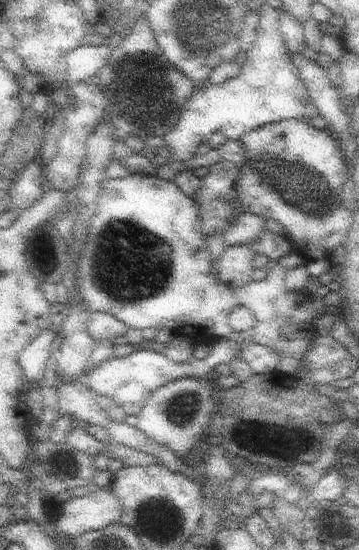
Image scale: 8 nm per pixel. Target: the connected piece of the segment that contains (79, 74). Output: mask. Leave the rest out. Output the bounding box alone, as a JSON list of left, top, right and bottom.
[67,44,110,82]

